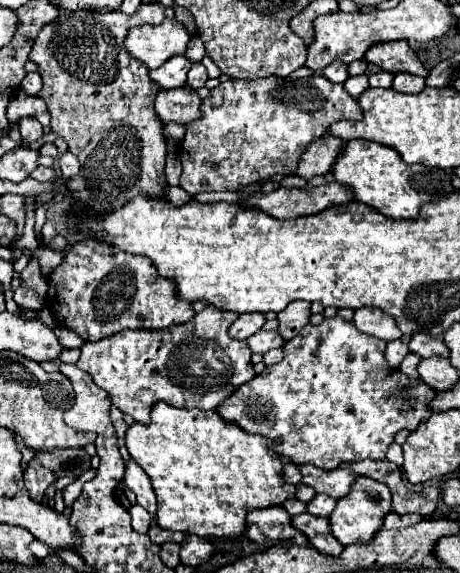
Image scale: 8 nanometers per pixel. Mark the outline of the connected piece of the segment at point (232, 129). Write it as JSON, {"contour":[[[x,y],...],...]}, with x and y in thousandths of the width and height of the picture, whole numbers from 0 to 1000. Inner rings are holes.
{"contour":[[[702,131],[667,138],[489,138],[459,155],[459,166],[437,180],[437,208],[407,218],[407,236],[389,253],[396,284],[393,326],[424,340],[446,333],[520,333],[554,319],[585,316],[593,305],[637,305],[663,257],[707,236],[720,215],[741,208],[780,211],[789,204],[776,176],[737,145],[715,145]]]}

